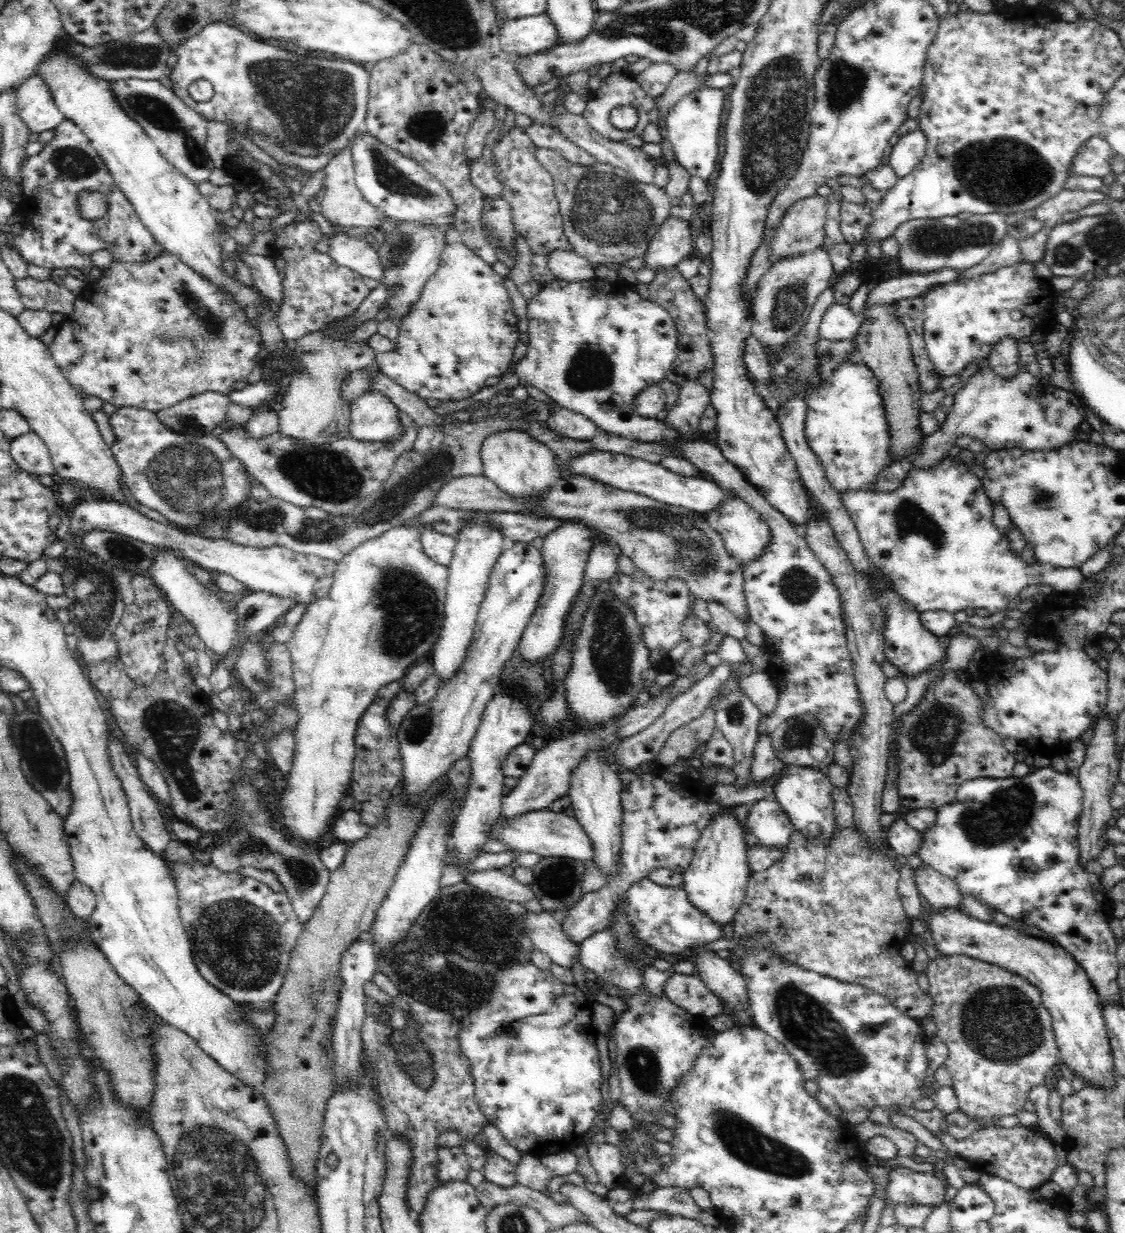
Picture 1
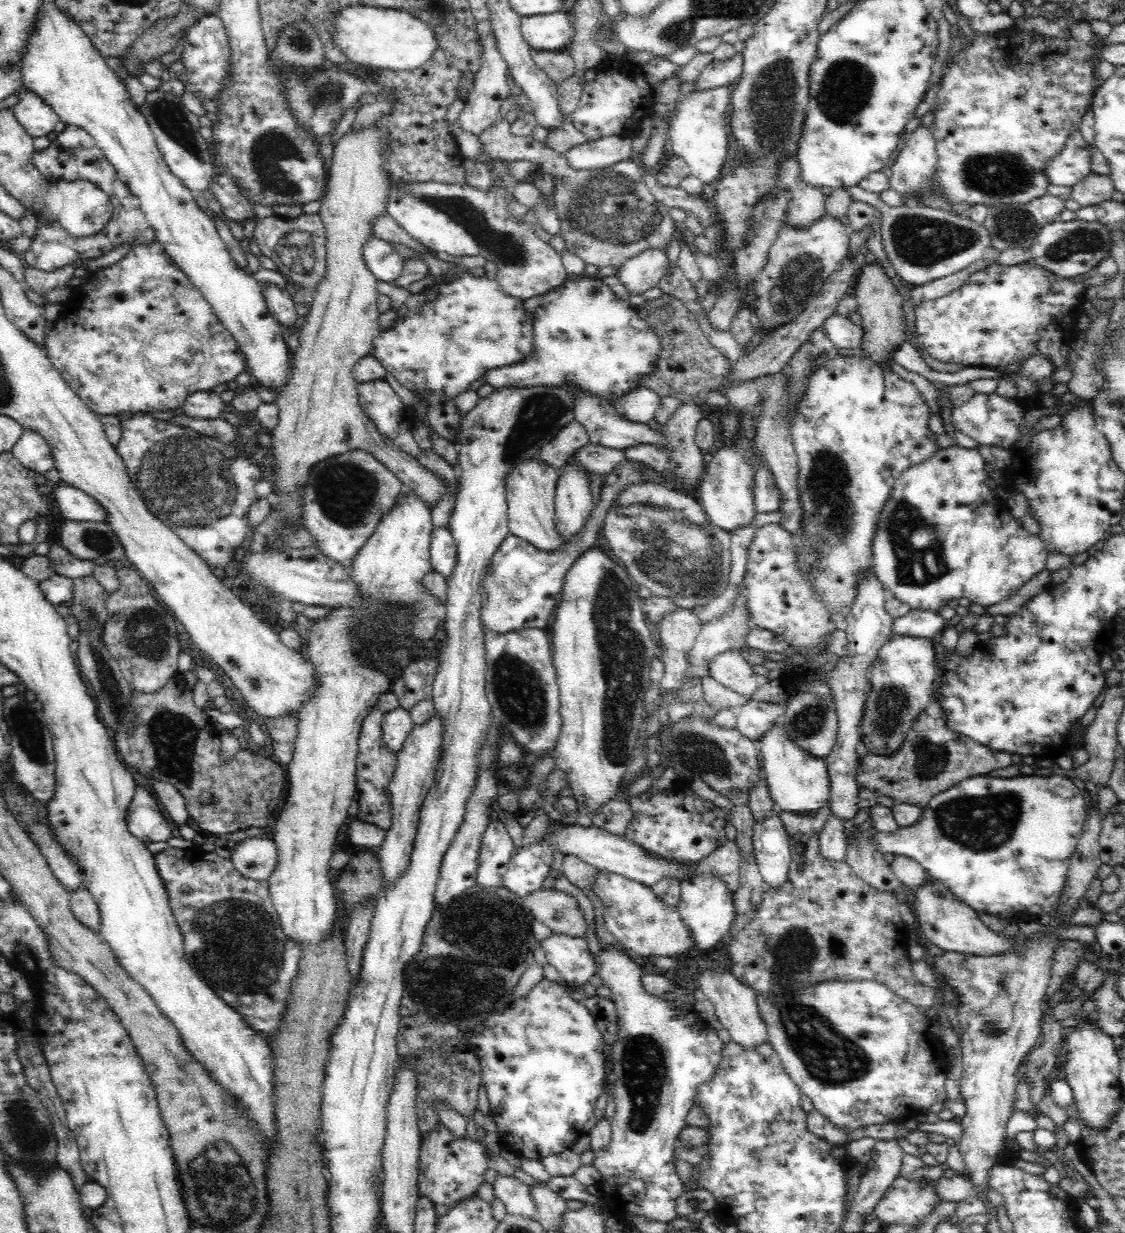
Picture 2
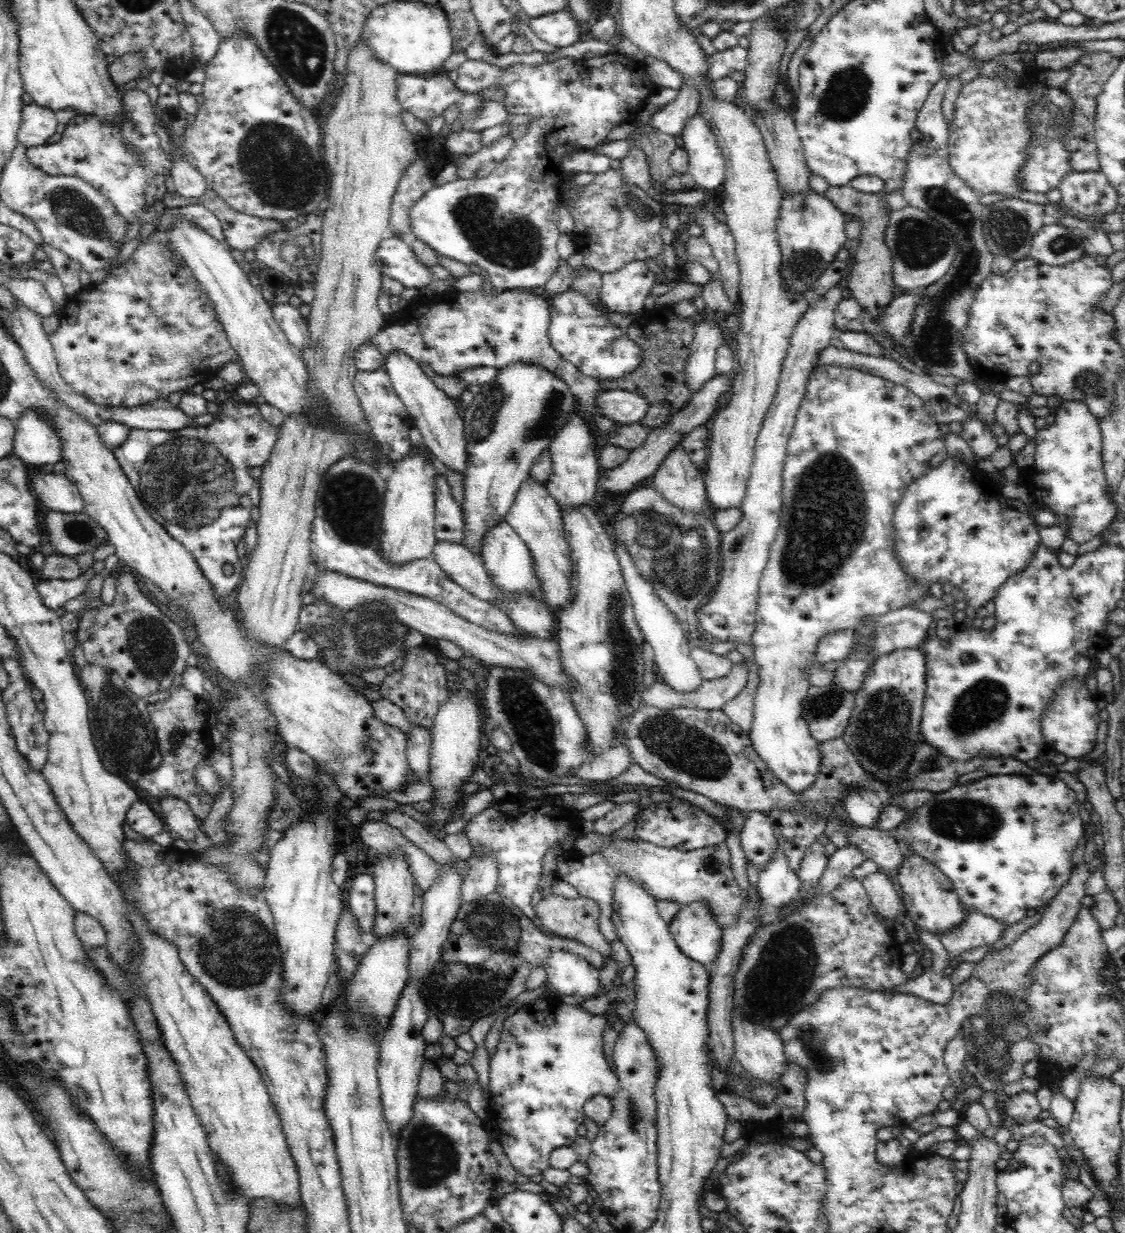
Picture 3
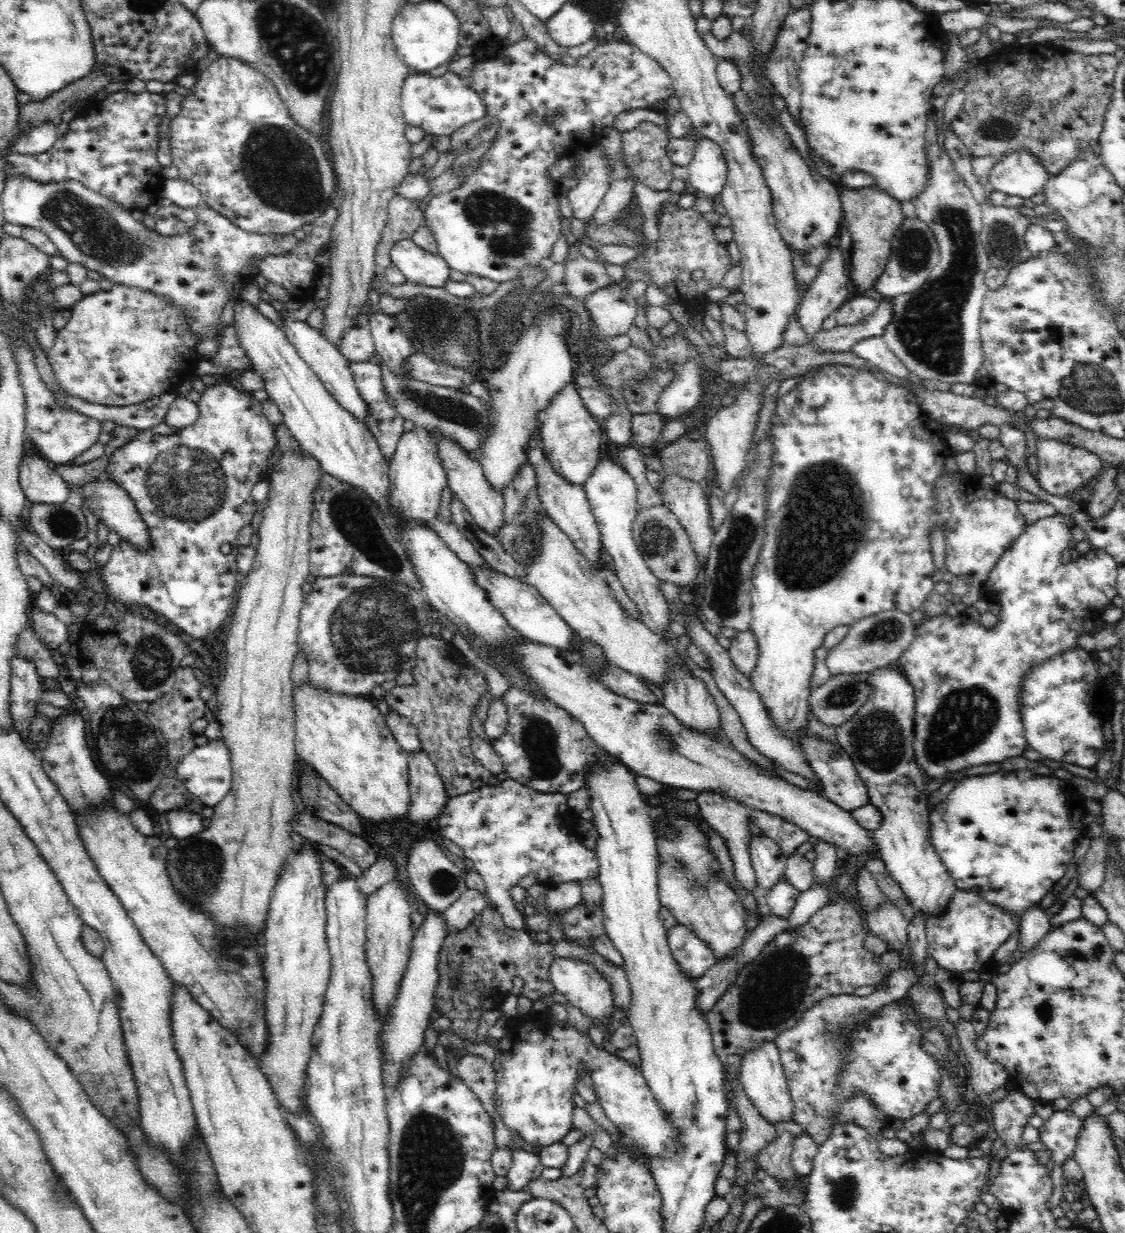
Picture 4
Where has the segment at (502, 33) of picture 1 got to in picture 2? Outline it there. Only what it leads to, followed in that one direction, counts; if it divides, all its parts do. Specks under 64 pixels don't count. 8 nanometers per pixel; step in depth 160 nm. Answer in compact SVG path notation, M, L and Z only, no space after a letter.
M565 11L521 17L521 32L529 47L538 51L563 49L573 38L571 19Z

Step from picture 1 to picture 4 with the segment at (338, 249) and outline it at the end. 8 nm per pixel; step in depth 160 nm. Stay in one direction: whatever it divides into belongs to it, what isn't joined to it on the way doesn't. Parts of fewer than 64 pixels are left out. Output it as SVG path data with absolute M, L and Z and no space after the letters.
M411 238L391 248L391 262L404 273L408 282L440 288L450 281L450 265L440 256L420 248Z

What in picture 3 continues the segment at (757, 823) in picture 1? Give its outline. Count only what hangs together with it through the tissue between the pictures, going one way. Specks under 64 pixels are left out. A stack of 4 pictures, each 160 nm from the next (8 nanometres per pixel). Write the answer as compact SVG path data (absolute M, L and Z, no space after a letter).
M778 851L775 857L772 857L765 865L764 870L759 872L759 894L763 898L763 902L766 902L768 906L774 906L774 908L782 908L784 905L794 901L800 890L801 882L796 876L796 873L789 867L789 864L784 856L784 853Z

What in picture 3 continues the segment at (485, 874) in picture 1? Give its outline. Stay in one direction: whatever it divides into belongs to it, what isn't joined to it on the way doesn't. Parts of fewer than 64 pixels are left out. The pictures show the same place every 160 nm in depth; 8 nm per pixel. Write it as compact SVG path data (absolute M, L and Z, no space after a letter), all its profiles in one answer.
M550 895L538 903L535 913L536 922L550 936L567 936L576 939L584 946L600 952L604 958L614 960L618 966L619 961L616 960L612 951L612 941L608 940L600 930L599 918L602 917L602 909L595 900L580 895L575 899L563 899L561 896Z

